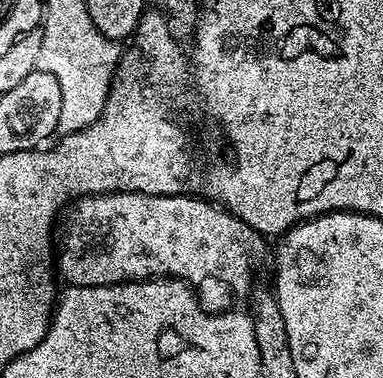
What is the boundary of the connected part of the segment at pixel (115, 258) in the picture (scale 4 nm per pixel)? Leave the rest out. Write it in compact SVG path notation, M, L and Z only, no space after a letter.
M106 193L80 198L75 205L78 215L109 217L109 230L105 233L104 227L93 221L67 222L65 238L59 241L60 276L62 273L66 282L83 287L175 277L189 282L206 309L224 310L229 285L252 283L253 252L262 238L228 209L200 195L189 196Z

